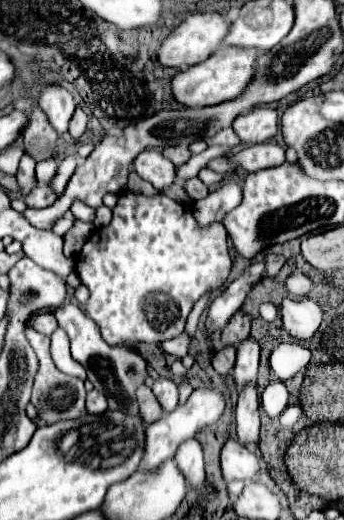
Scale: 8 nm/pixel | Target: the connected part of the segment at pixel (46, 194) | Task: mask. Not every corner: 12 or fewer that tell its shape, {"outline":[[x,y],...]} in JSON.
{"outline":[[36,186],[24,196],[28,208],[46,208],[56,202],[50,186]]}

